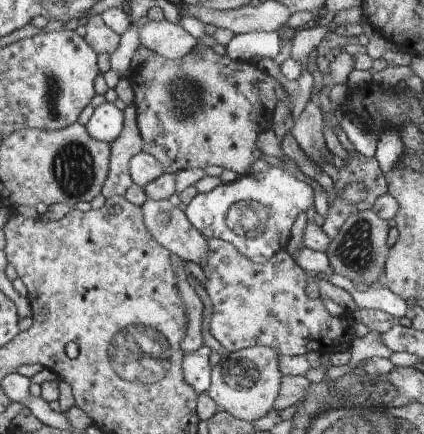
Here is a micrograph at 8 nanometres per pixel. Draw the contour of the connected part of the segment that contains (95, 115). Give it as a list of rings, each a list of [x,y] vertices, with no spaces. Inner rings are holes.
[[[105,102],[93,110],[85,127],[93,139],[110,143],[118,138],[123,126],[123,111],[120,111],[114,103]]]

